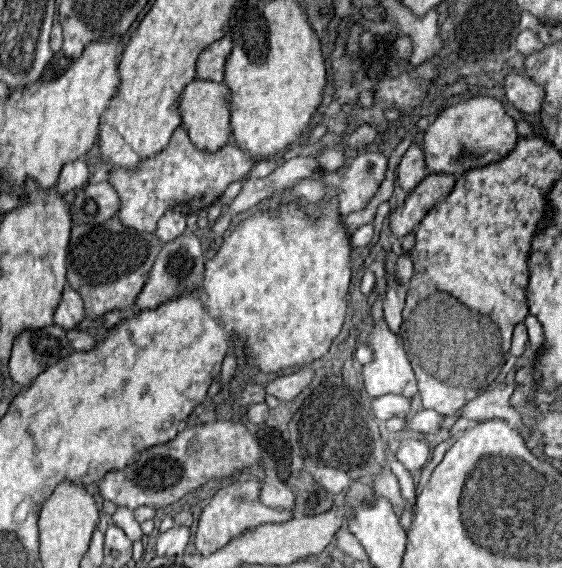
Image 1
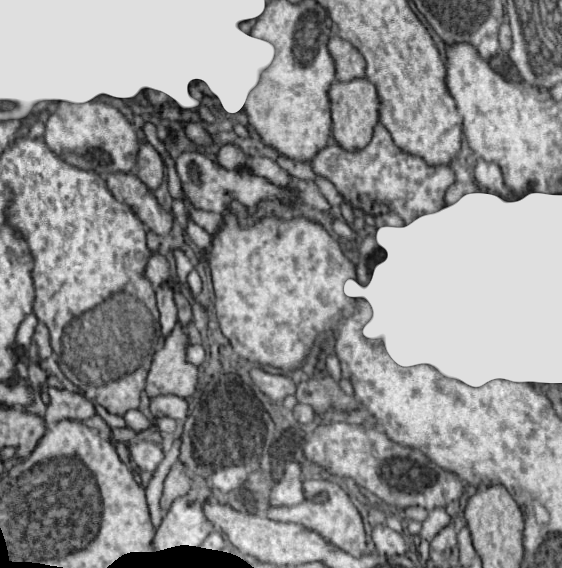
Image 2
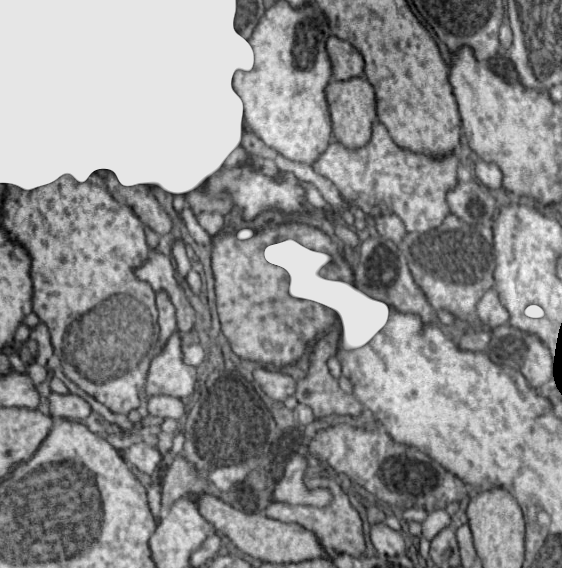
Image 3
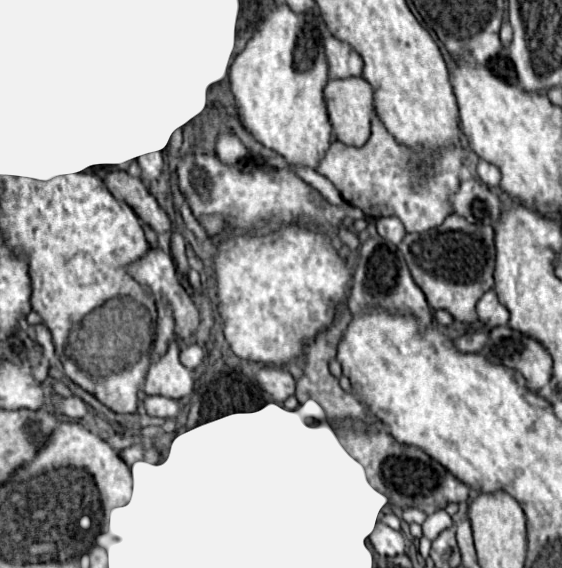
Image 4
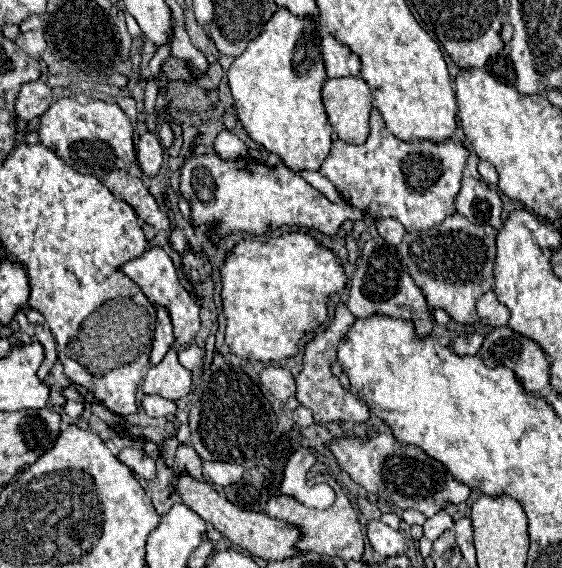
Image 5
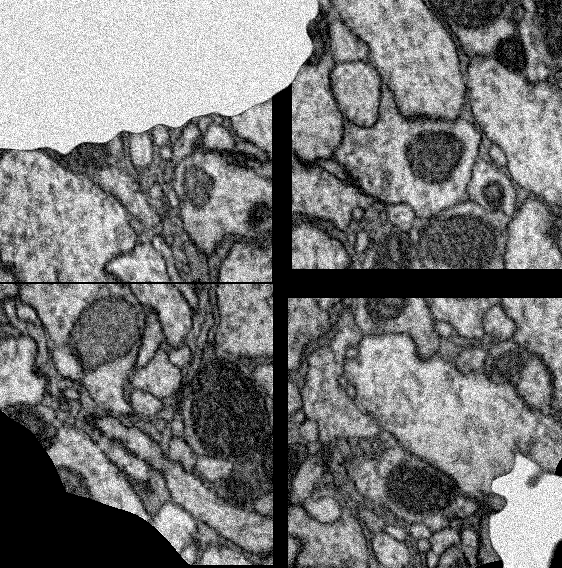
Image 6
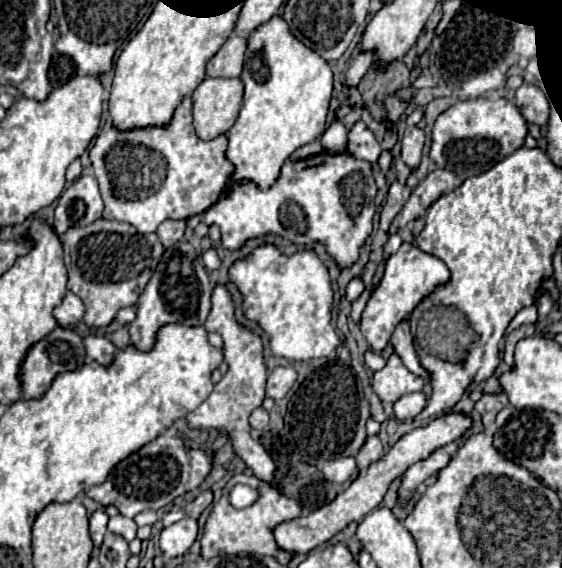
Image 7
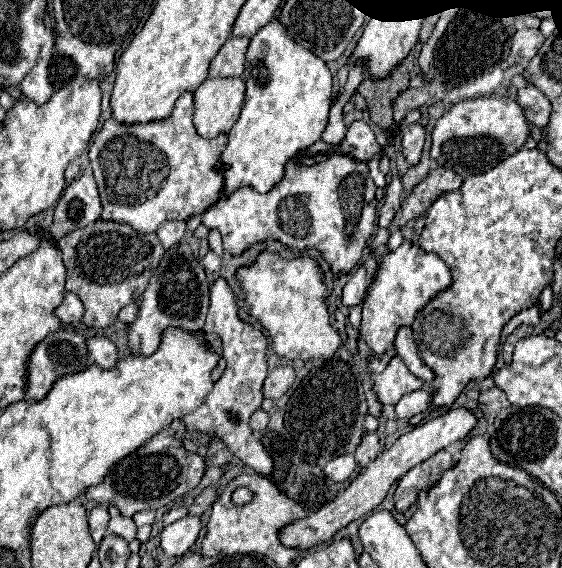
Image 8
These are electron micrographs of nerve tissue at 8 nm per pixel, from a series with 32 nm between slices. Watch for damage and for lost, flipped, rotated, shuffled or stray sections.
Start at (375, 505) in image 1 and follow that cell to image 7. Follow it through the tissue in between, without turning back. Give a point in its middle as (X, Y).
(380, 535)

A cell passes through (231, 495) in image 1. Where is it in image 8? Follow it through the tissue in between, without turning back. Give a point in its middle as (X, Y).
(231, 530)

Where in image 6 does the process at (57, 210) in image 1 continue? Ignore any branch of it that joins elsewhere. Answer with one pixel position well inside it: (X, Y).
(549, 322)

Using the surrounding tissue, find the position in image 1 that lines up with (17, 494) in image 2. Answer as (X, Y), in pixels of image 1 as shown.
(544, 494)

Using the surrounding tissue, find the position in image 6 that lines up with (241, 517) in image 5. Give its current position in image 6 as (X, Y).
(232, 514)

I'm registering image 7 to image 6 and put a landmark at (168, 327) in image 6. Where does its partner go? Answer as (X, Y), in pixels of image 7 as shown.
(384, 330)

